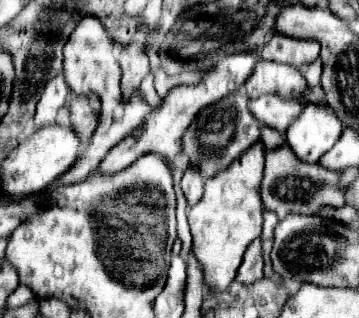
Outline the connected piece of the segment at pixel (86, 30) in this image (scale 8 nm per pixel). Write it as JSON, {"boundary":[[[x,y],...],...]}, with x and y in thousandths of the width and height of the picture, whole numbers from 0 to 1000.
{"boundary":[[[256,50],[228,57],[217,69],[212,94],[201,101],[195,126],[184,132],[184,145],[178,145],[178,245],[184,245],[184,264],[195,270],[195,283],[214,299],[267,296],[287,321],[290,365],[279,365],[273,409],[262,415],[251,456],[237,469],[228,497],[206,516],[201,535],[189,535],[167,566],[156,566],[156,579],[145,579],[145,591],[178,585],[178,579],[212,579],[212,572],[234,566],[251,541],[262,541],[273,528],[273,516],[290,503],[290,484],[331,450],[345,428],[357,428],[357,415],[379,409],[401,384],[401,365],[412,365],[412,352],[423,352],[423,340],[407,321],[396,321],[396,302],[384,289],[373,289],[362,308],[340,302],[340,277],[334,277],[340,220],[323,189],[312,126],[301,119],[301,101],[279,75],[273,57],[256,57]]]}

